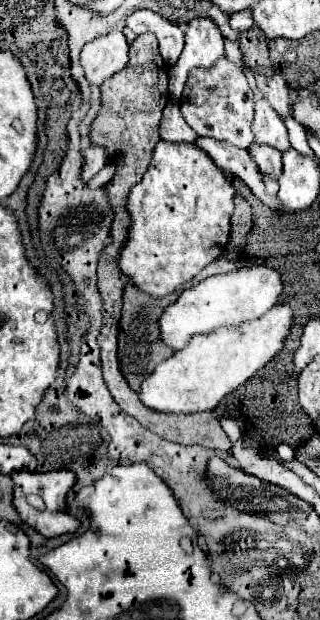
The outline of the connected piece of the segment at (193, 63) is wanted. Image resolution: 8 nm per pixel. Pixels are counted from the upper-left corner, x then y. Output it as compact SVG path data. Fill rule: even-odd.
M197 17L189 21L189 29L185 33L185 49L179 61L169 71L169 93L179 99L185 77L191 69L213 67L223 57L223 37L217 25L207 17Z

